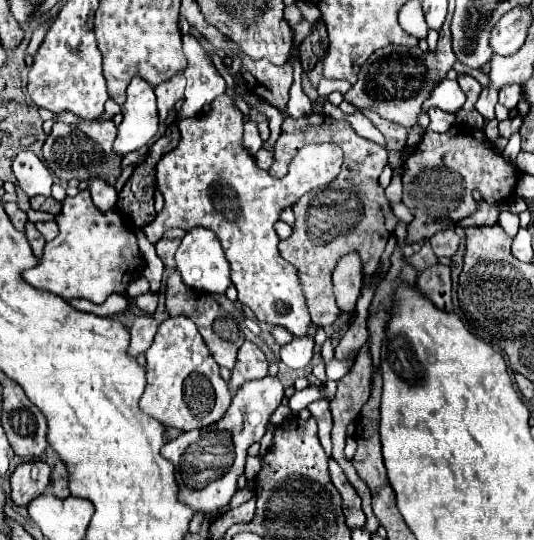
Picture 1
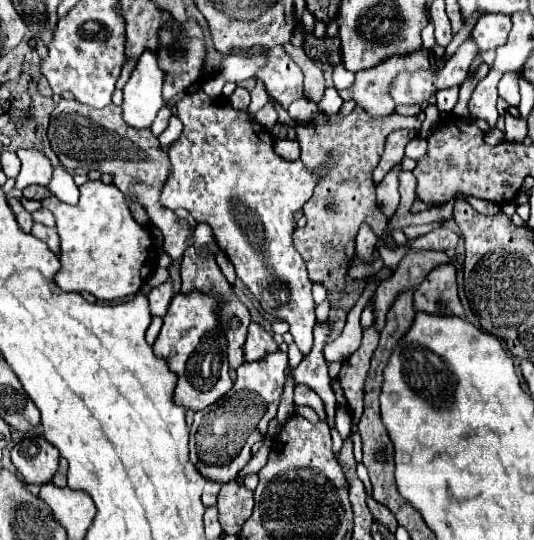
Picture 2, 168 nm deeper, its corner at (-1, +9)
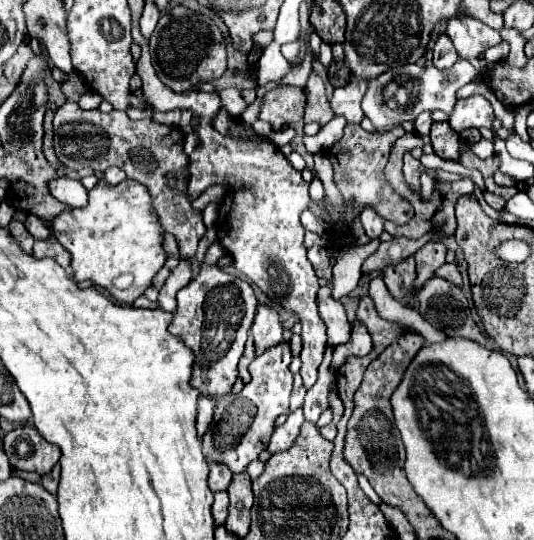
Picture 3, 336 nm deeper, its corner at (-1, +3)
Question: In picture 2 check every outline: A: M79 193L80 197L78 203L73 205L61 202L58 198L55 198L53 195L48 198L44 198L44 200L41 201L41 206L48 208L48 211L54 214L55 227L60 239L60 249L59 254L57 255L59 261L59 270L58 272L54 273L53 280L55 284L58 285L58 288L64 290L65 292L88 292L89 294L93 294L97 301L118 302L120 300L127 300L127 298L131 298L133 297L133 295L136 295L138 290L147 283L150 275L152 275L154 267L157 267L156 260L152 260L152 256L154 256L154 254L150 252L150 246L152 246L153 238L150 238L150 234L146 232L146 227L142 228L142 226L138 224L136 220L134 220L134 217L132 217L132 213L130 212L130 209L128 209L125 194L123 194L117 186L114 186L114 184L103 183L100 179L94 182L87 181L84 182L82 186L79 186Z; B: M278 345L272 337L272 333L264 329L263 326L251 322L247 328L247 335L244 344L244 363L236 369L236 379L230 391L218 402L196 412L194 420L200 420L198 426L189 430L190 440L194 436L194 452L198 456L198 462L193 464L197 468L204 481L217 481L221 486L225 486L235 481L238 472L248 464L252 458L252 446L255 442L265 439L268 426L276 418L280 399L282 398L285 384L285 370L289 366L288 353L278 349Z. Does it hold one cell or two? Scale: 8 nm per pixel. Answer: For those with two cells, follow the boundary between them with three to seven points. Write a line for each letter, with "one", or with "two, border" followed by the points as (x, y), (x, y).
A: one
B: two, border (278, 350), (272, 351), (260, 359), (244, 362)

